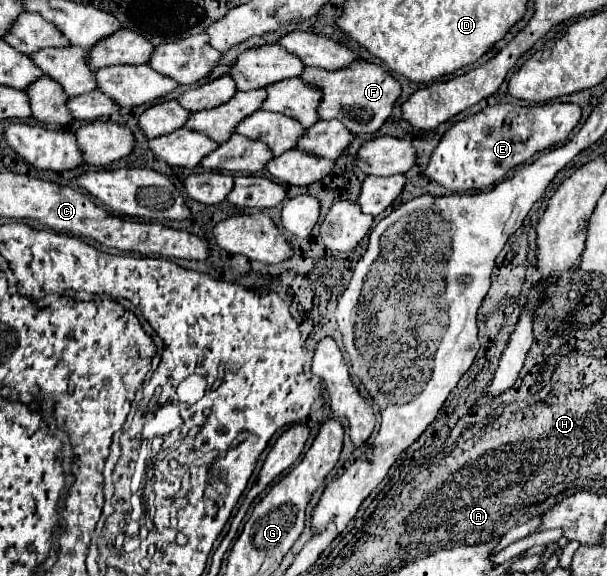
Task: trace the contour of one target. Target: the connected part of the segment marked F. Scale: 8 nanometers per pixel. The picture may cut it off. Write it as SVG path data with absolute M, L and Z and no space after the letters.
M355 60L347 70L315 70L313 66L307 66L299 78L307 84L313 84L321 92L319 118L335 118L343 122L347 130L353 130L353 134L377 132L391 116L393 104L401 94L401 84L387 70L369 60Z

